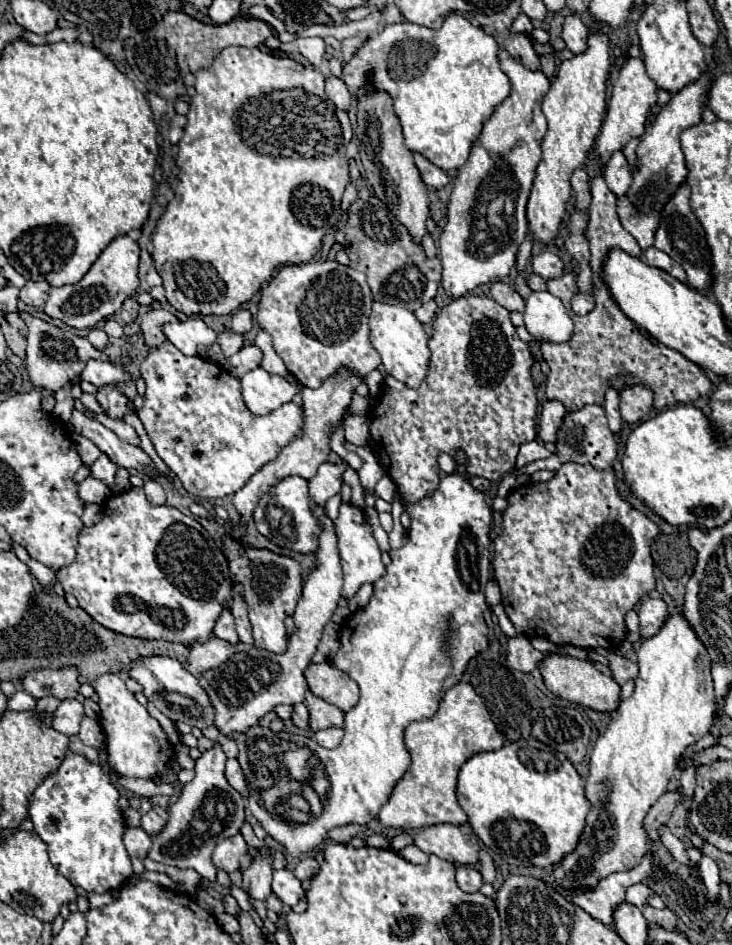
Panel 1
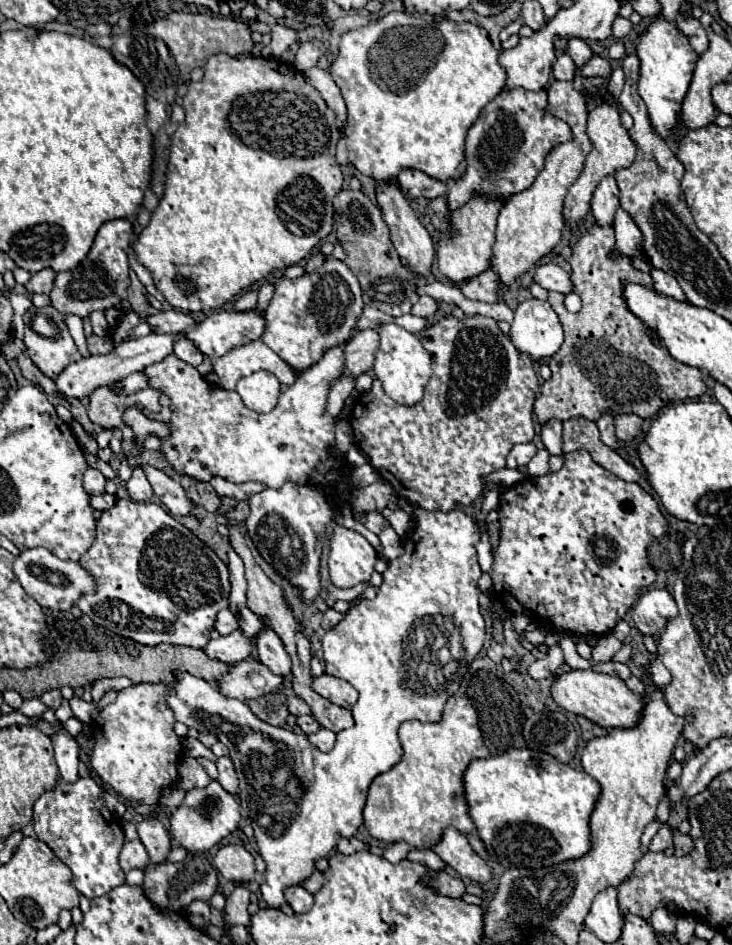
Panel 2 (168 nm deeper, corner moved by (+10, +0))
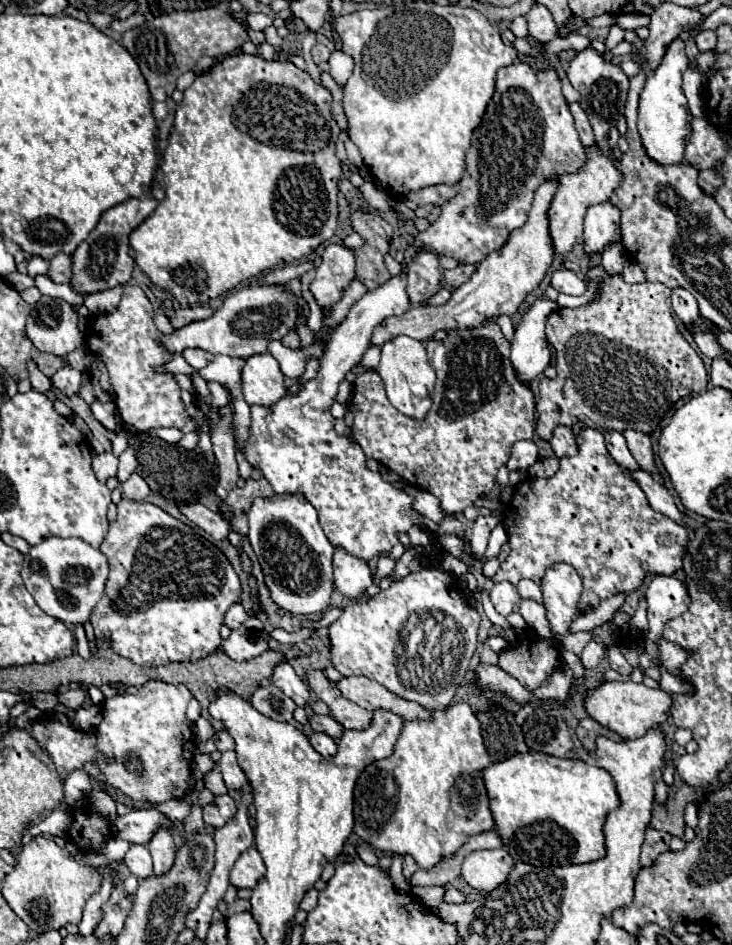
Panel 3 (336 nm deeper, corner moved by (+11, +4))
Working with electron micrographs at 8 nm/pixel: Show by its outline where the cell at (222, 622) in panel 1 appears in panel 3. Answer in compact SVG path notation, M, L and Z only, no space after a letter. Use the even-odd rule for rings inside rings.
M235 604L235 606L229 608L229 612L227 612L227 616L225 616L225 624L227 624L231 630L235 630L235 628L239 628L247 618L249 618L249 614L245 612L245 608L243 608L241 604Z

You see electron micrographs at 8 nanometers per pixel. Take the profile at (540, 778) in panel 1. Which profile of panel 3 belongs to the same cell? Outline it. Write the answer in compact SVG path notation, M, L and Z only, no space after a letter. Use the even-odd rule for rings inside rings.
M527 752L491 764L483 772L483 778L489 792L495 830L501 834L503 848L515 858L515 862L557 868L569 864L587 864L605 856L603 824L607 814L621 804L615 782L605 768L577 758L555 758L541 752Z

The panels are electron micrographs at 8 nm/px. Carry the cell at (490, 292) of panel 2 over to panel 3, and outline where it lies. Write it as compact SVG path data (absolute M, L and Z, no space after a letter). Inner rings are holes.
M461 264L453 270L445 270L443 276L445 276L445 282L451 286L451 288L459 288L463 282L467 282L467 278L471 278L471 274L475 272L475 266L471 264Z

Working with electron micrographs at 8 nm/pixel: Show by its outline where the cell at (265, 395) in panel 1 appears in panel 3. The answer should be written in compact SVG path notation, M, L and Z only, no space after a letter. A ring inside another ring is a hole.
M255 354L245 358L241 370L241 392L249 406L271 406L285 396L285 384L279 362L271 354Z

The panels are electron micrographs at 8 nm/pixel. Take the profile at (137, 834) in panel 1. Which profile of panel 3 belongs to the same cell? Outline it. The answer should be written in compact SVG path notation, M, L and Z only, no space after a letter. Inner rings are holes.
M131 846L129 852L125 854L125 864L129 866L129 870L137 876L137 880L149 878L153 876L153 862L151 862L151 854L145 846Z

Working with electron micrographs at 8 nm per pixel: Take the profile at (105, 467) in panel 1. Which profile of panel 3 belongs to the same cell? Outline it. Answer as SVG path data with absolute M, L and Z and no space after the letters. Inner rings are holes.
M93 402L91 404L91 410L93 410L93 416L109 430L115 430L115 428L121 428L121 420L117 416L117 408L113 402Z

